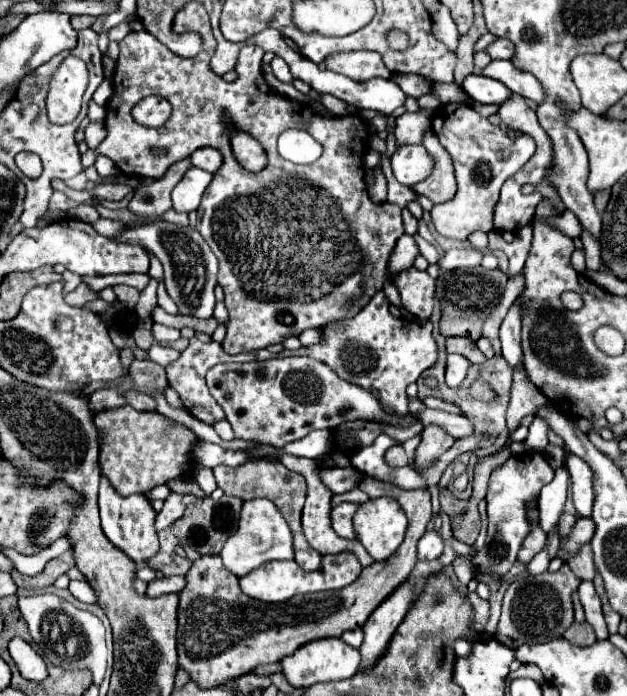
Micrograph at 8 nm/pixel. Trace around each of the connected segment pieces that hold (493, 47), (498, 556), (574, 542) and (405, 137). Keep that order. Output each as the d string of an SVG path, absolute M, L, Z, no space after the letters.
M499 37L491 45L487 45L485 51L489 53L491 59L511 59L515 47L513 47L513 43L509 43L509 39L501 39Z
M543 453L513 455L503 465L493 469L487 487L487 497L485 497L489 535L485 541L485 549L477 551L477 555L473 557L475 575L485 575L489 569L497 571L499 575L505 575L511 569L511 565L517 561L521 543L529 535L529 529L533 529L533 523L527 517L529 505L537 501L541 487L547 485L553 479L553 475L555 471Z
M577 519L575 527L573 527L573 531L571 531L571 535L569 535L569 541L567 541L565 549L561 549L561 551L557 553L557 557L561 557L563 561L567 561L567 557L569 557L571 553L575 553L583 543L591 541L593 531L595 531L595 527L593 527L593 521L591 521L591 519Z
M419 109L415 113L405 111L397 117L395 123L395 141L397 145L417 145L423 141L427 129L431 127L431 109Z

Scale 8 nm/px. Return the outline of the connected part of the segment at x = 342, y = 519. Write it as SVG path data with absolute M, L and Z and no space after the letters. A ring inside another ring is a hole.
M341 503L331 511L331 525L339 537L347 537L347 539L357 537L357 535L353 535L353 523L351 523L357 507L359 505L355 505L355 503Z

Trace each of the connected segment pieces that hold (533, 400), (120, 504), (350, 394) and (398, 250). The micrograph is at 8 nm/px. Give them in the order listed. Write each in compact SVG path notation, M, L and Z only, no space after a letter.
M519 365L513 375L511 401L509 401L509 409L507 409L509 435L519 427L519 423L525 415L535 415L537 409L543 405L547 405L547 399L543 399L543 395L531 383L531 379L525 373L525 367Z
M101 479L99 487L99 511L101 511L101 527L107 539L119 547L127 557L131 557L137 565L145 565L151 557L159 553L159 537L155 529L155 509L145 495L121 497L107 479Z
M273 357L267 361L251 361L251 363L221 363L209 369L207 373L207 387L215 401L223 407L227 421L233 427L233 433L237 439L243 441L253 441L253 443L265 443L273 447L285 447L287 443L305 437L313 429L333 429L339 423L345 421L375 421L375 423L393 423L399 427L409 427L409 423L421 423L423 427L427 425L437 425L443 427L445 433L453 437L465 437L473 431L471 423L455 413L447 411L435 411L435 409L425 409L421 415L389 415L383 411L381 403L375 399L373 393L365 391L363 387L357 387L353 383L343 381L337 377L325 363L315 361L311 357Z
M401 235L401 239L397 239L395 249L389 257L389 273L397 275L397 273L409 269L415 261L417 253L419 253L419 249L417 249L413 237L411 235Z

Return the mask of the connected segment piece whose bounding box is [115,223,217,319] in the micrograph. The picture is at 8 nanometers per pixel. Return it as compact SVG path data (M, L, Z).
M155 223L155 225L143 225L131 231L125 231L123 235L115 237L115 241L143 245L163 263L163 269L165 269L163 281L165 281L167 293L177 303L183 315L195 315L201 319L207 319L213 315L213 307L215 307L213 289L217 285L217 257L213 255L205 239L201 239L199 231L195 231L193 227L179 227L173 223L163 223L163 225Z

